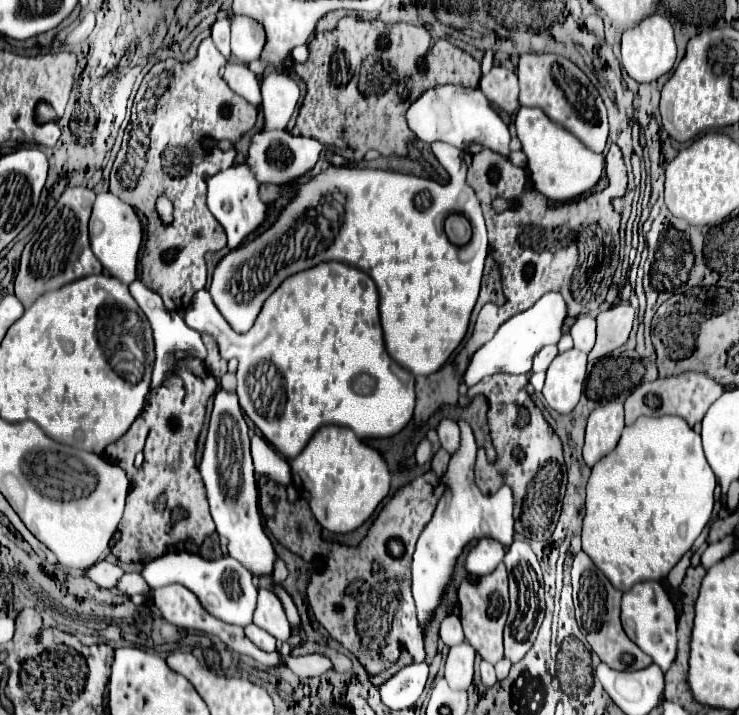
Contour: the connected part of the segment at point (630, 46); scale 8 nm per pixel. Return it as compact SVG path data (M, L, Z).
M654 14L642 20L642 24L626 30L621 38L621 60L622 67L630 78L636 82L652 82L660 78L662 74L670 72L676 62L676 44L674 44L674 30L666 16Z

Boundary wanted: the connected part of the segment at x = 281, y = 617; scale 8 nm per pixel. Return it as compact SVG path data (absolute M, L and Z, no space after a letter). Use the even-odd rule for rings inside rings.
M272 590L258 592L258 608L254 612L254 624L272 634L280 644L290 638L290 622L282 608L282 602Z

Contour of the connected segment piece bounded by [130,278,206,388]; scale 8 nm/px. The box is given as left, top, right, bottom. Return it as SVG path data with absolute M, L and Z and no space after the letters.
M138 278L130 284L130 294L132 298L138 302L138 306L144 310L147 319L150 322L152 330L154 330L154 344L156 344L156 364L154 364L154 372L152 372L152 388L160 386L164 382L164 378L168 378L170 368L174 366L174 358L186 358L188 356L196 356L200 360L206 358L206 348L202 344L200 333L190 329L184 322L183 318L177 312L168 312L164 308L162 298L152 292L150 288L146 288Z

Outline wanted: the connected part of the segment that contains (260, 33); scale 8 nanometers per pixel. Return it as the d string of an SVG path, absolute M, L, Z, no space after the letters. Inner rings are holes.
M234 16L230 28L232 28L232 54L242 64L258 60L266 44L266 32L262 30L262 24L258 24L254 18Z

